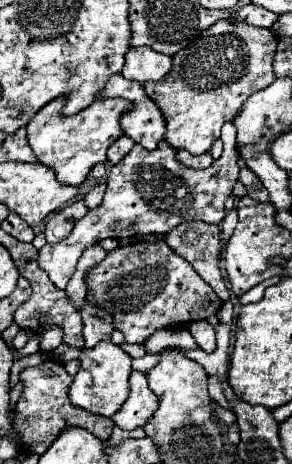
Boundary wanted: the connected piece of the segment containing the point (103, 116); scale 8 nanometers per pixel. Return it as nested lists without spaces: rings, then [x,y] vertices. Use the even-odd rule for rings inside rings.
[[[55,98],[49,104],[45,104],[27,124],[27,142],[37,162],[51,168],[61,184],[81,186],[95,164],[107,162],[107,148],[111,146],[111,142],[115,142],[115,138],[123,134],[119,118],[125,110],[131,108],[131,104],[123,98],[95,100],[91,106],[69,118],[61,116],[63,106],[65,98]]]

